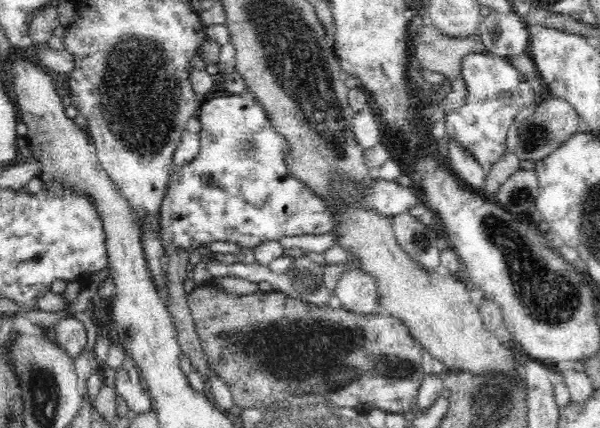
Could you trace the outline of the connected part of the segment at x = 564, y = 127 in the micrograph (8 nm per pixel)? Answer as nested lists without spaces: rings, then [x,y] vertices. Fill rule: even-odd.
[[[551,94],[545,96],[543,102],[537,104],[535,114],[523,122],[521,132],[518,132],[519,144],[517,144],[516,155],[521,160],[534,160],[545,158],[566,140],[575,131],[580,130],[579,114],[566,99],[555,98]]]

